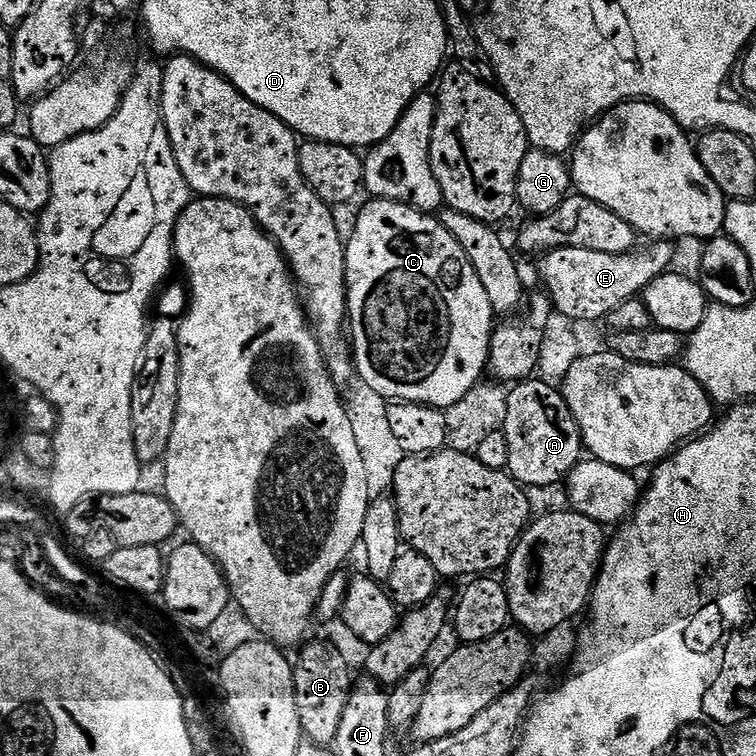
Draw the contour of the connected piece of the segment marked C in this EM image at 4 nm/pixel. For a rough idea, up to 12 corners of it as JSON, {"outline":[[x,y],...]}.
{"outline":[[367,201],[344,249],[354,372],[447,410],[490,298],[435,215]]}

